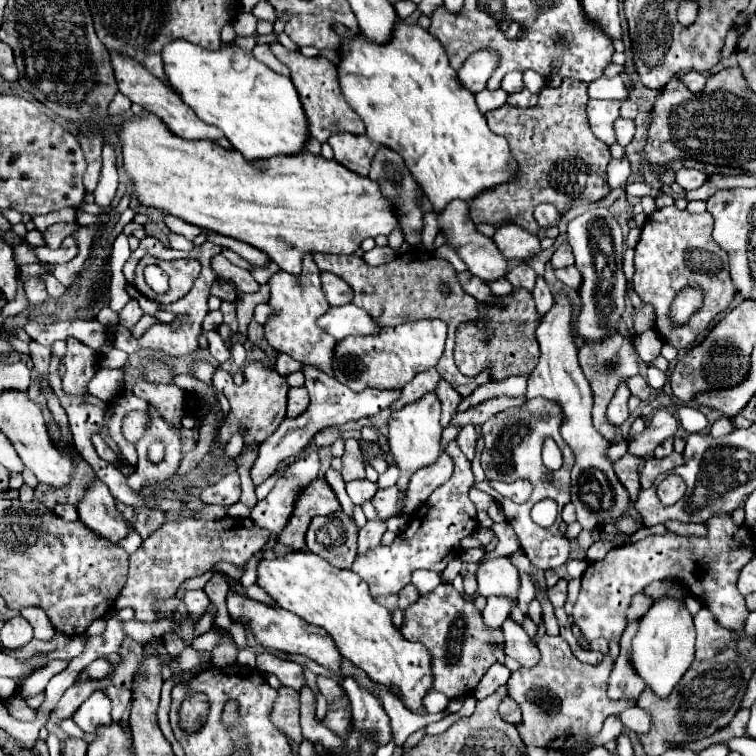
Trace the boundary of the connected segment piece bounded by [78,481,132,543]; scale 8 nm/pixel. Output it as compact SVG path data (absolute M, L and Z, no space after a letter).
M94 481L86 491L78 505L78 515L88 529L112 543L120 543L130 533L132 521L116 509L116 501L102 481Z

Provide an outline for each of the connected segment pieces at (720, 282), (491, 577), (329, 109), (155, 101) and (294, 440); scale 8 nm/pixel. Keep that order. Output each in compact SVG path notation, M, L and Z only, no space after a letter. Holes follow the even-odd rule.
M674 205L656 209L652 219L646 219L642 227L640 241L636 245L634 255L634 291L640 295L642 301L652 303L656 309L656 331L666 337L670 345L676 349L686 349L694 343L698 333L702 333L714 315L728 309L730 301L734 299L734 285L728 273L728 253L720 249L712 241L712 225L714 219L708 213L690 215L688 211L680 211ZM686 285L702 285L704 287L704 309L696 311L690 323L684 327L672 327L668 317L672 297ZM732 297L732 299L730 299Z
M508 557L500 559L488 559L478 565L476 569L478 579L478 595L490 597L490 595L506 595L516 597L520 579L516 573L516 567L510 563Z
M280 43L270 45L272 53L290 69L290 79L298 89L300 101L304 105L304 111L308 115L310 121L310 135L314 139L318 139L320 143L326 143L330 135L336 133L354 133L354 135L364 135L366 127L364 121L358 117L358 113L354 113L354 109L346 103L342 91L340 91L340 83L338 83L338 69L334 63L330 63L326 57L314 57L308 59L304 57L300 51L290 51Z
M110 51L110 63L112 63L114 75L116 75L118 91L122 95L126 95L132 103L138 103L144 111L154 113L168 127L168 131L172 131L174 135L178 135L182 139L210 139L210 141L216 141L224 135L224 133L220 133L220 129L212 129L212 125L204 125L196 117L196 113L192 113L192 109L188 109L184 105L184 101L180 101L180 95L172 87L164 85L158 77L148 73L144 69L144 65L140 65L138 61L132 61L130 57L124 57L122 53Z
M304 367L304 375L306 375L306 389L308 389L310 399L312 399L310 407L308 407L306 413L302 413L296 419L284 419L282 425L278 427L278 431L272 433L260 445L258 459L254 461L254 465L250 469L250 477L252 477L254 487L262 485L270 475L274 475L280 461L284 461L284 459L288 459L292 455L298 457L302 453L302 449L308 447L310 439L318 431L322 431L324 427L334 427L334 425L344 425L348 421L358 421L358 419L364 419L364 417L374 417L376 413L386 409L392 401L396 401L396 397L400 397L400 391L378 391L378 389L364 389L360 393L354 393L352 389L348 389L342 383L338 383L334 377L324 375L316 367Z

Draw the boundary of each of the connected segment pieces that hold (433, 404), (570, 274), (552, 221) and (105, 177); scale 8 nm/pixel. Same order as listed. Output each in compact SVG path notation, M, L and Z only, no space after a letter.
M428 393L420 401L406 405L400 411L394 411L388 427L390 427L390 435L388 435L390 455L394 459L394 465L402 473L402 477L398 477L398 487L406 487L412 473L416 473L416 469L434 465L434 461L442 453L442 443L440 443L442 427L440 427L440 401L438 401L438 397L434 393Z
M576 267L556 269L554 273L556 273L556 277L558 277L558 279L560 279L564 285L568 285L568 287L572 287L572 289L578 289L578 287L580 287L582 277L580 277L580 271L578 271Z
M542 203L542 205L536 205L534 219L538 221L540 227L550 227L550 225L556 225L560 221L560 215L558 215L558 209L554 205Z
M110 143L104 145L104 151L102 151L102 159L104 159L104 165L102 165L102 175L100 175L100 183L94 191L94 197L96 197L96 203L98 205L110 205L114 195L116 195L116 189L118 189L118 171L116 171L116 153L114 153L114 147Z

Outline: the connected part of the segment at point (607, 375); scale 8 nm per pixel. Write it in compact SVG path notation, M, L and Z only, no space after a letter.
M620 331L612 333L608 341L600 341L600 345L584 345L578 353L578 363L586 375L590 375L590 387L594 393L592 419L595 429L604 435L606 441L614 441L616 427L606 419L606 409L610 399L614 397L618 385L634 375L638 375L638 353L634 347L634 335L624 335Z

